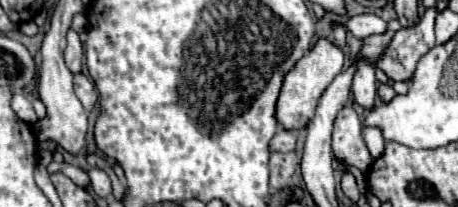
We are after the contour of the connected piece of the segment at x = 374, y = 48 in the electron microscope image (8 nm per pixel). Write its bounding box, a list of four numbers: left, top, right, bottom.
[357,20,401,64]

